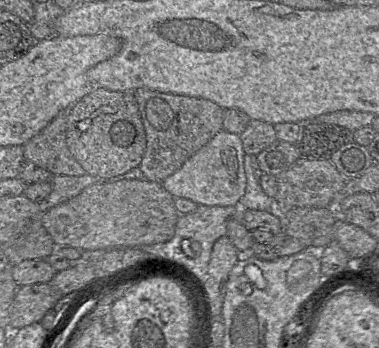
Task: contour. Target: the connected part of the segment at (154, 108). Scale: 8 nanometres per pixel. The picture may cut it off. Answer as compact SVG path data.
M148 88L136 89L134 96L146 132L146 150L139 168L148 181L162 183L223 129L225 109L211 100Z

